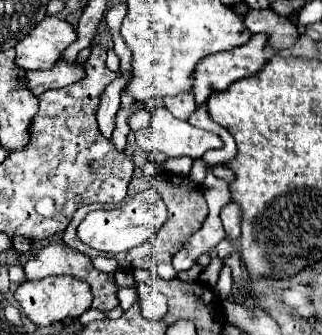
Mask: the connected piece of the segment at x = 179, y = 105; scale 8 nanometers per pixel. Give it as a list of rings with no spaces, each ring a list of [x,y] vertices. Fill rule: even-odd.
[[[191,91],[179,93],[179,95],[175,95],[175,97],[165,97],[163,103],[165,103],[165,107],[167,107],[173,115],[177,115],[179,119],[189,119],[189,115],[197,109]]]

